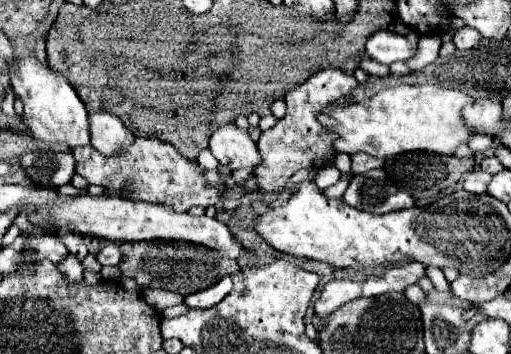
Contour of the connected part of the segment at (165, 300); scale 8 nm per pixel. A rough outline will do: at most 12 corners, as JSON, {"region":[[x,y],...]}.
{"region":[[144,290],[144,300],[162,312],[184,302],[168,290]]}

